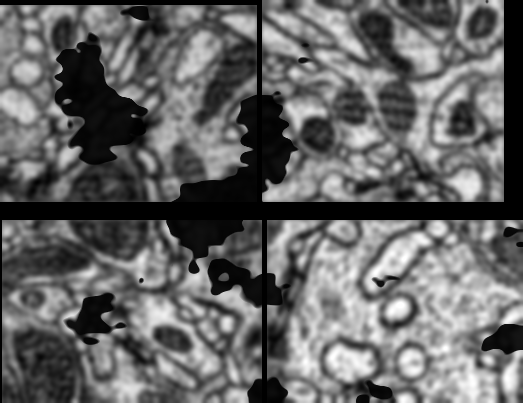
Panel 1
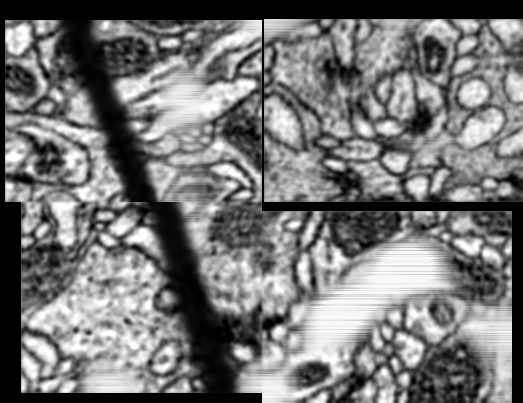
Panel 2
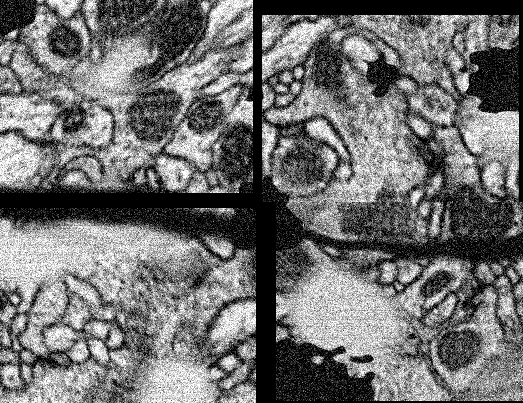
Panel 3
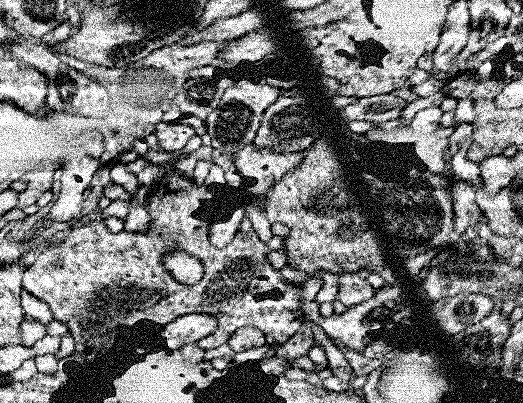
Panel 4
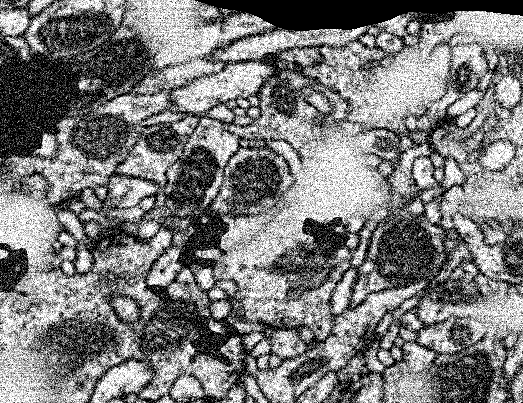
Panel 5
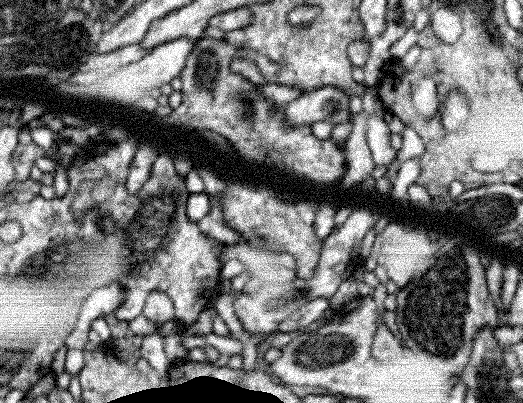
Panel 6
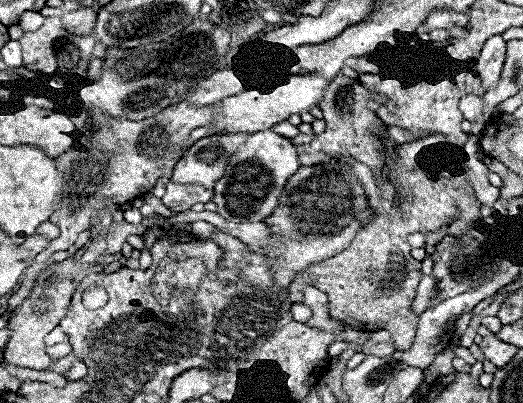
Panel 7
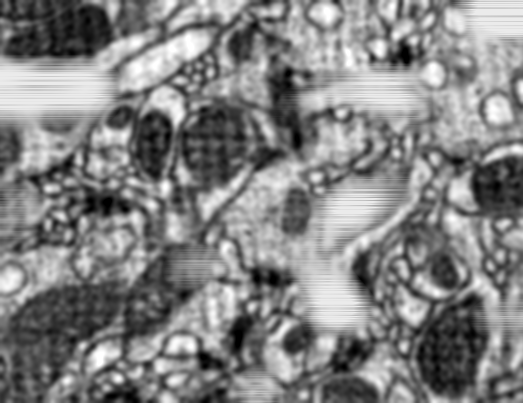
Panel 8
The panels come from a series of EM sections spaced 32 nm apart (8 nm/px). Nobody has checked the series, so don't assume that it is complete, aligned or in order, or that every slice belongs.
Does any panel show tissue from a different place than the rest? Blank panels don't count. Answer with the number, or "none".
none

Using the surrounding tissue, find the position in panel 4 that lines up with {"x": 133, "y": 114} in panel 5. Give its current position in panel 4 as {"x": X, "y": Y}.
{"x": 173, "y": 67}

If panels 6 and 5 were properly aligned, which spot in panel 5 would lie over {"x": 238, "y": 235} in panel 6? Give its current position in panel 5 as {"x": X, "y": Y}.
{"x": 262, "y": 323}

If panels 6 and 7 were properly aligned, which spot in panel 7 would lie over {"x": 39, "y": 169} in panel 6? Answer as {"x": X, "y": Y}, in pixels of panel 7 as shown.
{"x": 129, "y": 244}

